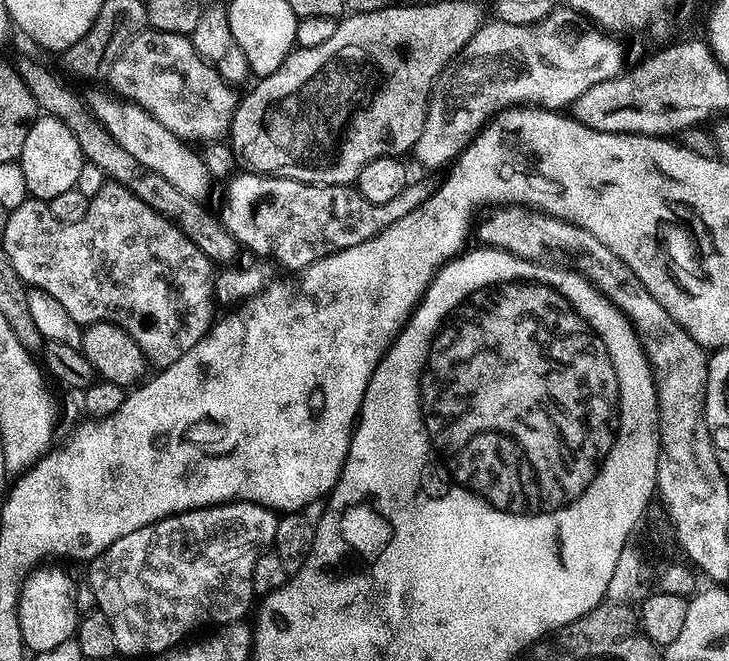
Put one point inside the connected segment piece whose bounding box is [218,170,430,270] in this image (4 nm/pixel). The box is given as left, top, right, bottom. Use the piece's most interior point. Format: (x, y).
(297, 224)

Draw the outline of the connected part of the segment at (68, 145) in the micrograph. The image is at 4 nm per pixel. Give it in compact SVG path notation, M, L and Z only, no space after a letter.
M40 114L26 134L18 162L22 166L22 175L26 178L29 197L47 202L76 186L78 174L86 161L70 127L56 117Z

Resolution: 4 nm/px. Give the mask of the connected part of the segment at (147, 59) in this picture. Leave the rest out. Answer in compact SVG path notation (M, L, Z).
M140 32L122 50L106 80L112 83L112 92L144 107L184 140L219 141L232 127L237 93L232 93L235 91L224 79L200 59L191 39L182 34Z

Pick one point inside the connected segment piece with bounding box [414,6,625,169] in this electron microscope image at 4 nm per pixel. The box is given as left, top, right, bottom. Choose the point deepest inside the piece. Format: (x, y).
(550, 64)

